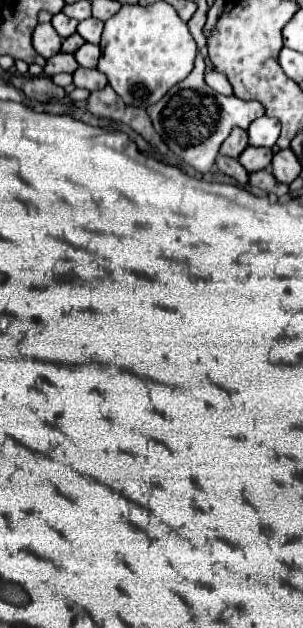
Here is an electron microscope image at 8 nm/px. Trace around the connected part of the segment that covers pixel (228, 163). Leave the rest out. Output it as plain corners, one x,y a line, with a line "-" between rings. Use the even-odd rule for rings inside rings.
218,156
218,158
216,158
216,166
218,166
220,172
224,172
226,176
238,180
240,184
248,184
248,172
244,170
244,166
242,166
236,158

